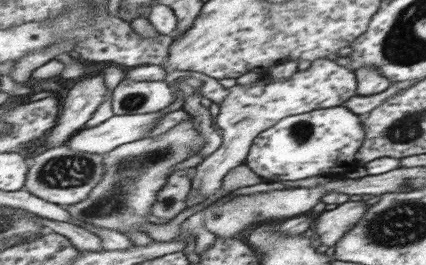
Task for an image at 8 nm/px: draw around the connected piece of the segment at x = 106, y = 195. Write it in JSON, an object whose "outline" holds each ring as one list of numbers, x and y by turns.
{"outline":[[191,116,165,134,117,146,105,155,105,179,95,187,89,198,66,209,73,220,81,224,115,231,141,231,141,225,149,223,152,207,157,203,159,192,167,186,175,165,198,155,205,143,206,137,197,131,196,117]]}

